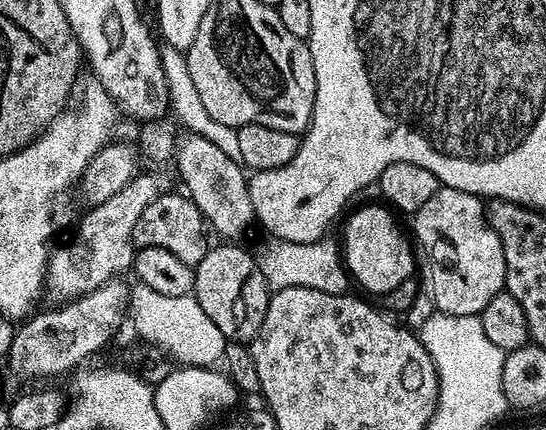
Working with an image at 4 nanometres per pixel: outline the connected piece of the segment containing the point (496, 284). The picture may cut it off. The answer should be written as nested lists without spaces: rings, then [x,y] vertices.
[[[440,186],[439,189],[434,193],[434,197],[430,197],[430,201],[426,201],[426,205],[422,205],[422,209],[418,209],[416,212],[414,212],[414,219],[416,219],[416,239],[415,242],[418,244],[420,242],[420,247],[422,250],[424,250],[424,259],[426,262],[428,262],[428,283],[426,279],[426,287],[428,290],[428,287],[430,290],[432,290],[432,303],[437,312],[441,315],[479,315],[480,311],[482,309],[486,309],[486,305],[490,305],[490,300],[493,299],[493,297],[498,297],[498,293],[500,291],[504,290],[504,282],[506,281],[506,257],[502,257],[502,241],[498,241],[498,233],[494,233],[494,229],[490,226],[488,223],[488,213],[486,210],[486,203],[485,200],[481,199],[478,195],[471,195],[470,193],[466,193],[462,189],[454,189],[453,187],[446,187],[446,186]]]

